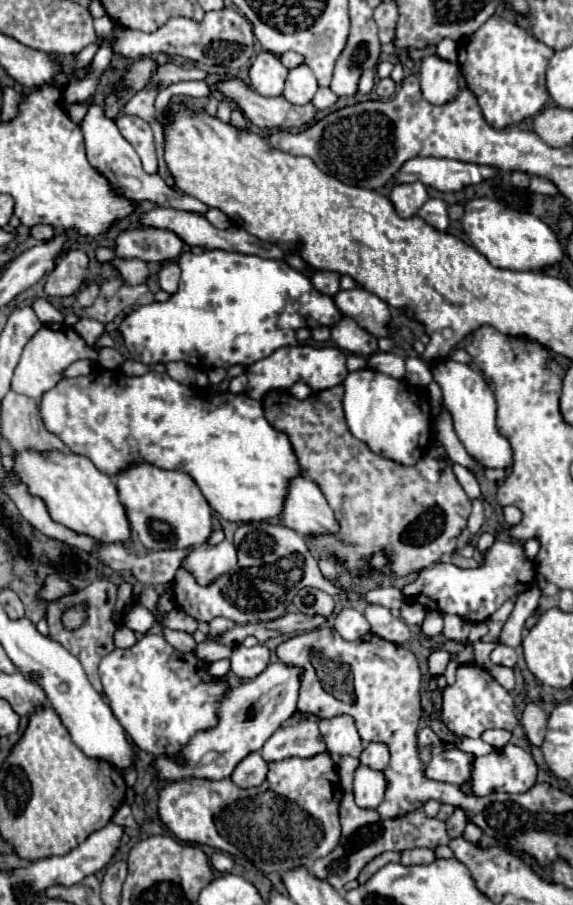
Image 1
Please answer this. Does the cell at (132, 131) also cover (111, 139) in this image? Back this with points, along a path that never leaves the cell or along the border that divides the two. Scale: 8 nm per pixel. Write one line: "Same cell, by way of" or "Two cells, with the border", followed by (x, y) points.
Two cells, with the border (115, 119), (120, 134), (132, 144), (134, 150), (138, 153), (144, 170), (148, 174), (157, 173)

